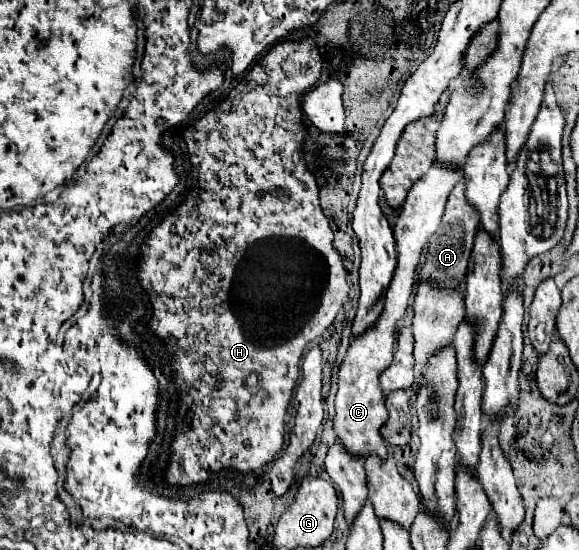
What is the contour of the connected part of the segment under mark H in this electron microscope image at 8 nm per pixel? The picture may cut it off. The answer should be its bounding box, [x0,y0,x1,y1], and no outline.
[134,37,350,485]

